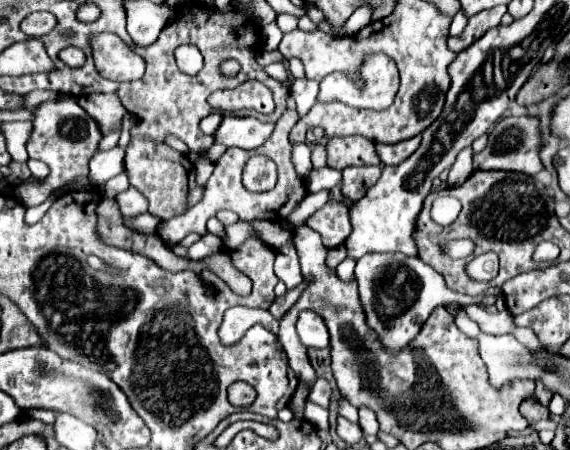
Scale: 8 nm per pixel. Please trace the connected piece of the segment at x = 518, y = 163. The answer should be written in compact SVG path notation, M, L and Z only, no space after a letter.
M507 116L495 124L489 134L489 142L483 152L473 156L473 172L477 170L503 170L503 172L523 172L537 174L543 170L539 160L539 122L531 116Z

